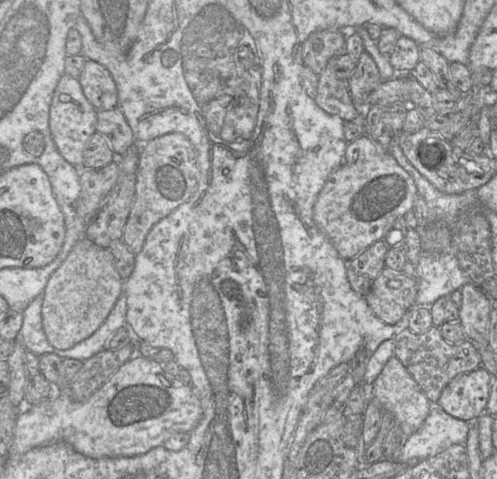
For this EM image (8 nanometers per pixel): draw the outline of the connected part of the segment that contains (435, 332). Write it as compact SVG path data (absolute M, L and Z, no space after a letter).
M434 325L422 334L415 334L407 327L393 338L393 342L394 355L406 367L427 398L435 404L444 387L454 377L481 366L481 355L475 343L465 339L460 343L451 344L443 338L439 327Z

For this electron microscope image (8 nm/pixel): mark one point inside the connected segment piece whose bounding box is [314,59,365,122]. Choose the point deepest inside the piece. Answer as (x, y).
(333, 96)

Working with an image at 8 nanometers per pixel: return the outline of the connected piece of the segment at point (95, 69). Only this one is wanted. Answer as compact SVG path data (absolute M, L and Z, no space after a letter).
M87 59L78 79L85 97L97 111L118 107L116 83L103 65Z

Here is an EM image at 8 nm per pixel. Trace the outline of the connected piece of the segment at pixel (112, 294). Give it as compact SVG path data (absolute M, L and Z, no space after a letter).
M82 237L50 276L42 295L42 324L48 342L56 349L68 350L89 338L111 313L123 286L112 253Z

